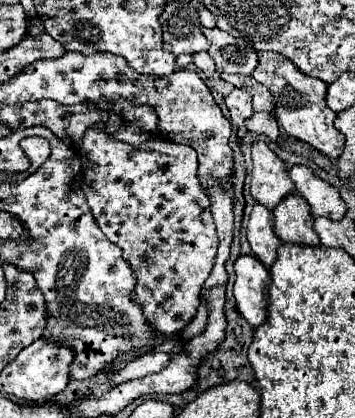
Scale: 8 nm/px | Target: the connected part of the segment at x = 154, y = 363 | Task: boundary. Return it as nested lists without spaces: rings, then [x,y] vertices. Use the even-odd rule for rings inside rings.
[[[153,351],[153,353],[141,355],[137,359],[129,361],[125,367],[117,369],[109,377],[109,381],[111,381],[111,385],[121,385],[125,381],[131,381],[131,379],[139,379],[139,377],[157,373],[157,371],[161,371],[169,363],[169,359],[171,359],[171,355],[169,353],[161,353],[161,351]]]

